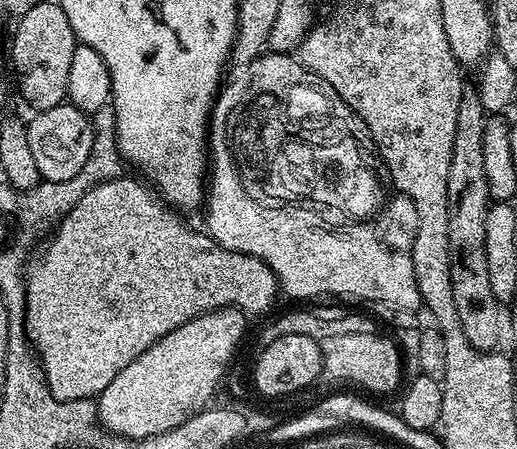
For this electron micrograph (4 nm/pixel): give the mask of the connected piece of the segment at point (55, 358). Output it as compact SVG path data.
M121 174L114 180L107 180L94 186L63 216L59 224L55 225L51 233L52 241L49 242L44 256L38 257L29 268L27 265L24 282L24 333L35 351L36 359L44 369L48 389L52 391L52 397L56 400L91 400L99 397L100 393L106 390L106 386L110 386L110 382L114 382L114 378L118 378L118 374L122 374L122 370L126 370L126 366L130 366L130 362L138 358L138 354L150 350L150 346L154 346L154 342L170 334L170 330L178 330L178 326L190 322L195 316L200 316L203 312L213 312L216 308L236 308L249 317L260 316L263 312L271 310L272 303L276 300L276 292L278 296L281 291L276 272L265 260L245 252L226 250L203 231L192 232L191 226L184 224L185 217L177 209L165 204L147 183L136 180L131 180L128 174Z

